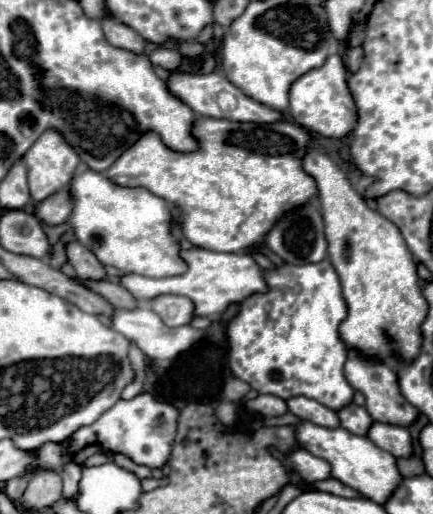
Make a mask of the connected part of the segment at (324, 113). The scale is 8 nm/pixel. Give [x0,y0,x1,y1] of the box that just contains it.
[288,56,354,138]

